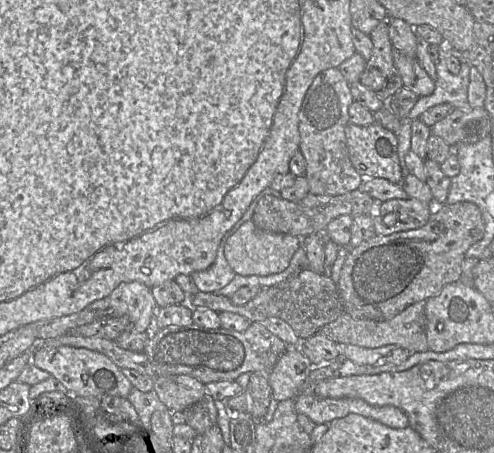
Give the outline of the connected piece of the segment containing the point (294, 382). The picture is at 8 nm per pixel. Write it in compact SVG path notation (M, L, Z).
M290 347L269 374L273 398L279 402L296 398L313 367L299 347Z

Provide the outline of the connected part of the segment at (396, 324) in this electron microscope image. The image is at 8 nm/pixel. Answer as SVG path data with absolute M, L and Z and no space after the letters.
M420 301L408 306L393 318L385 321L355 319L343 312L336 320L323 326L319 331L338 345L356 345L364 348L379 348L395 345L411 353L429 350L426 339L425 302Z

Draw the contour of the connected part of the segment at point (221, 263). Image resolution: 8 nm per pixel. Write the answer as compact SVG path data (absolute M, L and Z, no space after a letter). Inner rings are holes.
M221 242L217 256L210 268L192 273L192 278L201 292L214 293L228 285L236 276L235 271L229 266L225 254L225 243Z

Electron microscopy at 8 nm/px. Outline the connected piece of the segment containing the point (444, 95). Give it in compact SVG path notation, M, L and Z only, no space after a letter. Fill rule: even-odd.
M443 39L439 45L438 64L435 65L437 74L435 89L432 94L418 98L408 118L419 119L423 112L443 103L450 104L454 109L470 111L472 108L467 99L467 91L471 66L462 52L454 49L447 40ZM450 56L460 60L460 71L456 75L449 72L446 66L446 61Z

